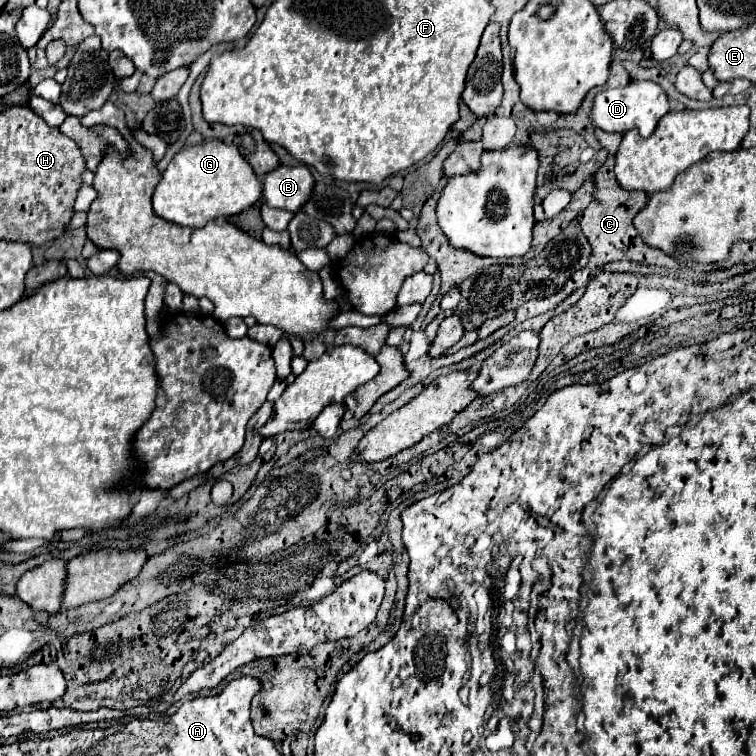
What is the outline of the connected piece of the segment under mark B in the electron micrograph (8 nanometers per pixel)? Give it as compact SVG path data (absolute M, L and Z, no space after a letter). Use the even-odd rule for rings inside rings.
M279 165L263 179L263 197L269 207L299 213L311 199L315 187L313 175L305 165L285 167Z

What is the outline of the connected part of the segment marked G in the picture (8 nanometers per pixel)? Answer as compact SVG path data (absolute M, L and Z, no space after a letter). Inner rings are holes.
M205 139L197 145L183 147L167 165L167 169L161 175L159 185L153 193L153 211L171 223L185 225L185 227L203 227L207 221L213 221L217 217L231 217L247 207L251 207L261 197L261 179L251 171L251 165L243 159L239 149L235 145L225 145L219 139Z

